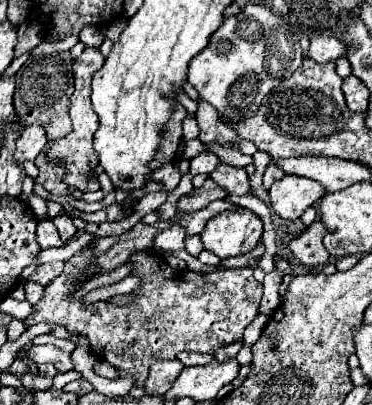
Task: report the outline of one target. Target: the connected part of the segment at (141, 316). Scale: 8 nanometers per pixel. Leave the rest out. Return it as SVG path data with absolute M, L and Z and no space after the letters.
M82 248L76 256L72 256L64 272L52 280L52 284L46 286L44 298L34 306L34 312L24 320L26 326L32 326L36 322L50 322L60 324L72 334L84 334L90 340L92 352L96 358L104 358L110 366L114 366L120 374L120 378L134 378L134 386L144 386L148 378L148 368L158 360L174 360L180 352L192 350L192 352L216 352L222 346L234 344L242 340L244 328L258 316L260 300L262 300L262 284L254 280L252 268L234 268L234 270L216 270L210 274L200 274L192 270L180 270L174 272L164 258L148 252L136 252L136 256L130 256L134 262L132 274L142 276L142 286L138 288L140 296L126 306L112 306L106 302L94 302L94 304L82 304L82 300L68 300L68 294L76 290L74 282L80 280L88 272L90 262L90 250Z

